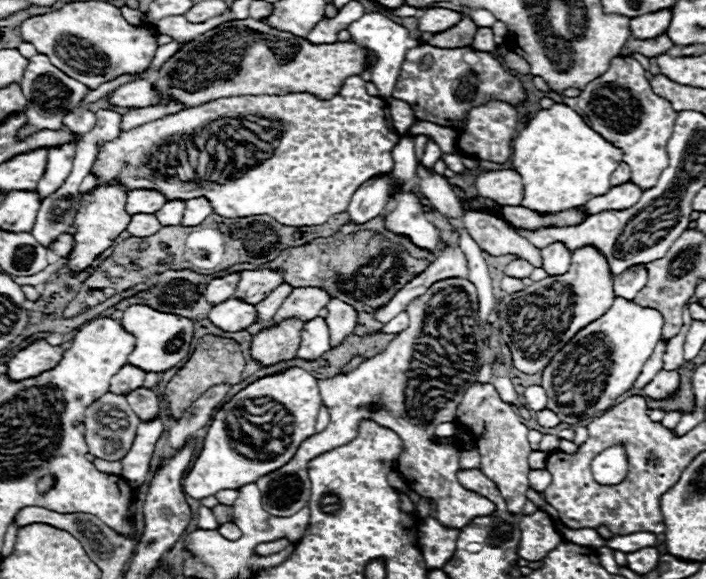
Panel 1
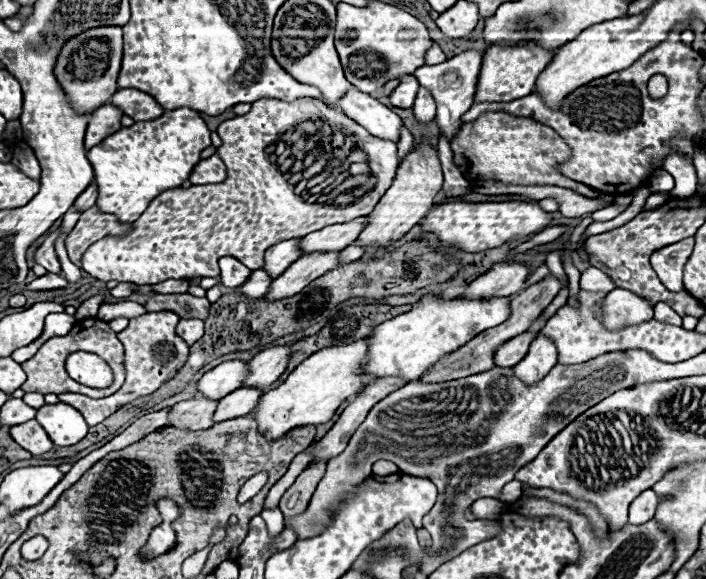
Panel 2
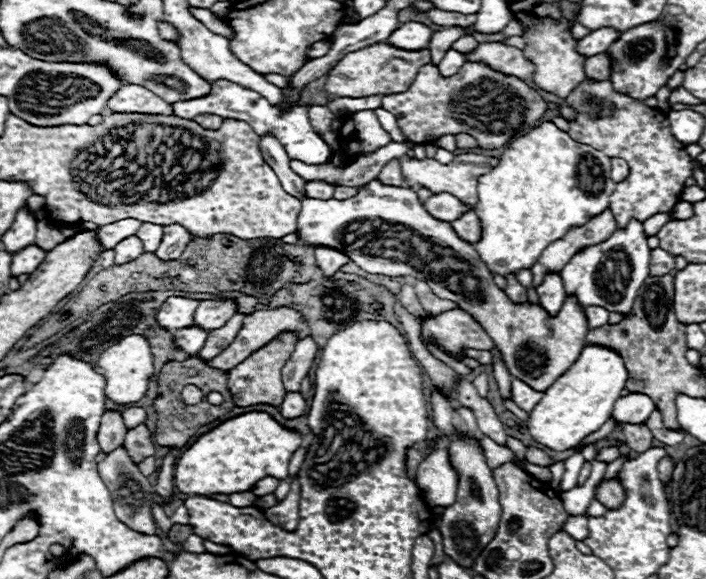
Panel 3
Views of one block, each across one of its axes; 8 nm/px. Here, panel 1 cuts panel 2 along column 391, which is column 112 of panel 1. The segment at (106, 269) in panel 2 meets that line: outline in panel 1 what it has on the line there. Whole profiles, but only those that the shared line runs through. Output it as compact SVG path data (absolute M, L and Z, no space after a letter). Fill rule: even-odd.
M350 76L350 80L346 80L346 84L342 86L340 94L336 94L330 100L320 100L308 92L292 92L284 96L262 94L262 96L218 98L218 100L212 100L194 108L186 108L174 116L164 116L162 120L142 124L138 128L122 132L116 140L104 142L100 146L98 158L92 164L96 186L120 184L124 186L126 192L142 190L142 188L158 190L164 194L168 202L204 196L212 204L212 210L222 218L242 218L242 216L248 218L248 216L268 214L284 226L302 228L302 226L324 224L328 218L348 208L352 194L366 180L386 174L394 168L392 150L398 144L398 134L392 126L390 108L382 98L370 96L364 84L366 82L360 76ZM248 120L260 122L258 126L262 128L262 132L266 132L266 140L248 140L248 130L250 130ZM198 128L204 134L204 142L200 144L202 158L196 158L196 152L200 152L200 148L196 146L186 146L186 150L194 154L194 158L192 156L184 160L172 158L170 144L176 144L178 138L196 134Z

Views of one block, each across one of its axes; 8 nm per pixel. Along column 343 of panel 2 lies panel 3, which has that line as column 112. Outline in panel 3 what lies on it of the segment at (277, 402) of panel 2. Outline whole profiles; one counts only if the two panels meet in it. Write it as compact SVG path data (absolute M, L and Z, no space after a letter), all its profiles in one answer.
M126 336L122 338L118 344L106 348L100 354L98 360L98 368L102 372L102 376L106 378L106 388L104 394L108 400L112 400L118 406L130 406L134 402L138 402L146 390L148 390L148 382L154 374L154 364L152 364L152 354L150 354L150 346L146 342L146 338L142 336Z

